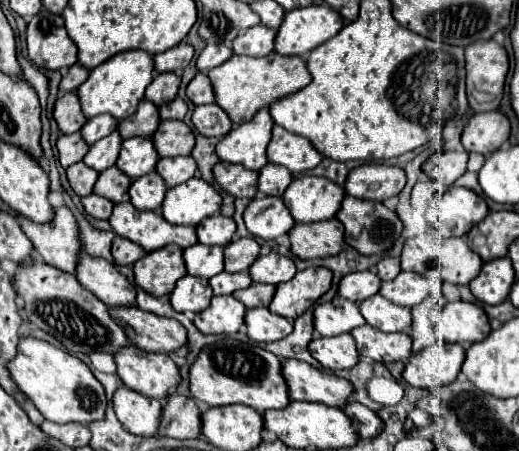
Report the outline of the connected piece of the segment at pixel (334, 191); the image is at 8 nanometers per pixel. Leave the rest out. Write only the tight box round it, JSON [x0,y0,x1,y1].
[284,177,344,223]

